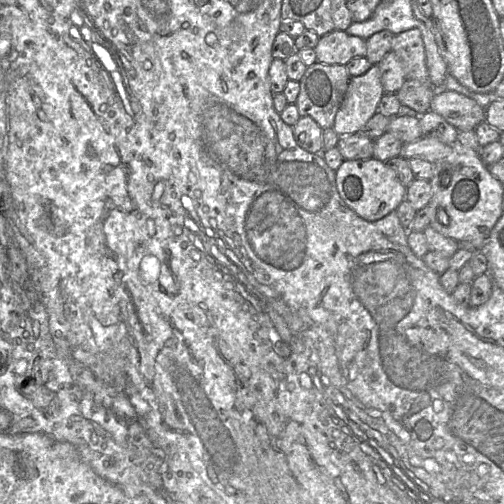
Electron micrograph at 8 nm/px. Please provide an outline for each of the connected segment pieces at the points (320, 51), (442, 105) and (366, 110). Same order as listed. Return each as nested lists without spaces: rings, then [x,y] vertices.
[[[333,30],[319,38],[314,51],[320,63],[345,65],[354,57],[365,57],[366,40]]]
[[[438,89],[430,110],[442,116],[458,131],[475,130],[486,119],[486,109],[455,91]]]
[[[373,64],[360,76],[350,77],[344,99],[335,117],[335,132],[339,136],[359,132],[378,112],[378,105],[384,94],[377,64]]]

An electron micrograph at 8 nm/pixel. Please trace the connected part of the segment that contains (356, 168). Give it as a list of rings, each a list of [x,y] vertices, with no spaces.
[[[374,157],[369,159],[344,160],[336,170],[336,185],[338,192],[357,215],[367,221],[379,220],[390,212],[397,210],[400,203],[406,198],[405,187],[385,161]]]

